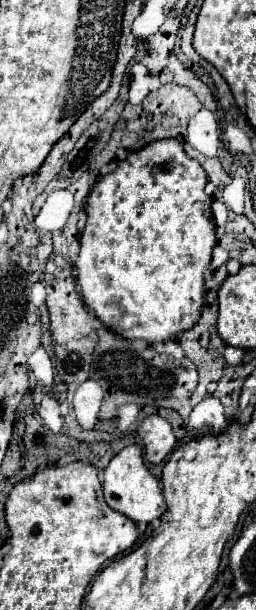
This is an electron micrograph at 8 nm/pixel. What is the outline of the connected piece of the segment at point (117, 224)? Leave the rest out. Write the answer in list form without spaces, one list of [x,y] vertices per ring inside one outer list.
[[[157,139],[149,145],[145,145],[139,151],[131,151],[129,157],[125,161],[119,161],[117,169],[107,173],[105,177],[101,177],[95,187],[91,189],[89,195],[89,203],[87,203],[87,225],[80,235],[80,251],[75,263],[75,277],[77,283],[81,285],[81,295],[83,301],[89,309],[95,311],[97,319],[113,333],[125,337],[125,339],[143,339],[147,343],[163,343],[171,337],[181,335],[183,331],[187,331],[189,327],[193,327],[193,323],[197,323],[199,315],[201,315],[201,307],[205,303],[205,287],[203,287],[203,273],[207,269],[207,265],[211,263],[211,249],[217,243],[217,233],[215,233],[215,221],[213,221],[213,213],[211,213],[211,197],[205,195],[205,185],[207,185],[207,175],[205,169],[201,167],[201,163],[197,163],[195,159],[189,159],[181,147],[181,143],[177,143],[175,139]]]

